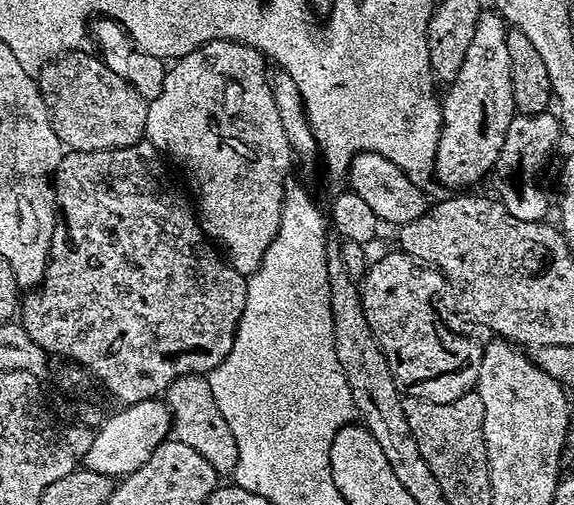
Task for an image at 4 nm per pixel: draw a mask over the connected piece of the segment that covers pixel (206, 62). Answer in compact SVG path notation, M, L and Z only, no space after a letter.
M209 40L199 45L168 69L162 93L148 101L145 127L145 140L162 154L169 151L189 171L197 187L195 208L199 213L201 229L224 249L229 265L246 278L261 267L267 246L271 246L277 236L287 181L290 179L289 167L295 163L295 155L280 122L265 64L266 57L250 44L239 44L235 40Z

